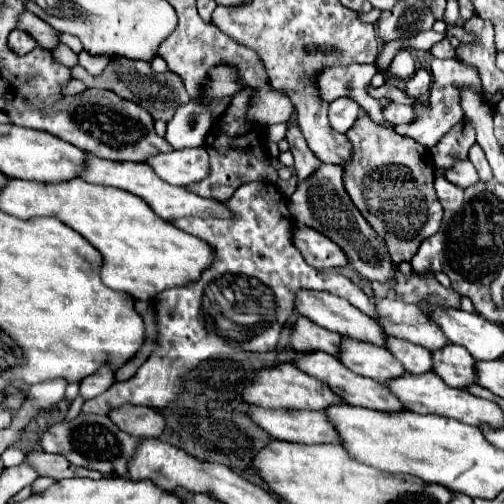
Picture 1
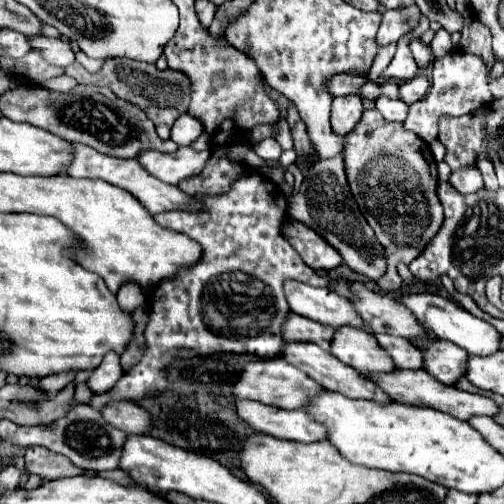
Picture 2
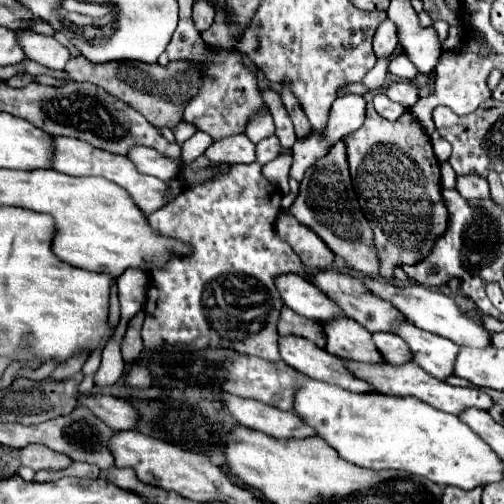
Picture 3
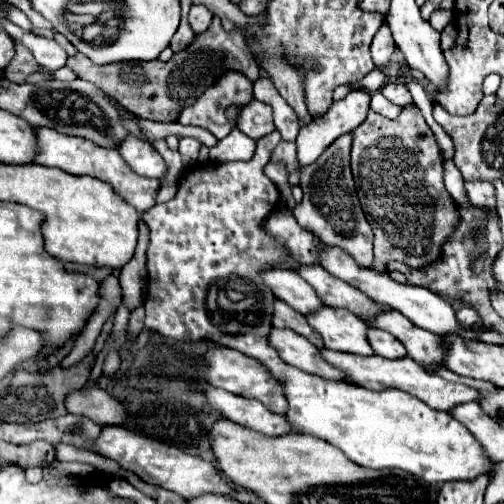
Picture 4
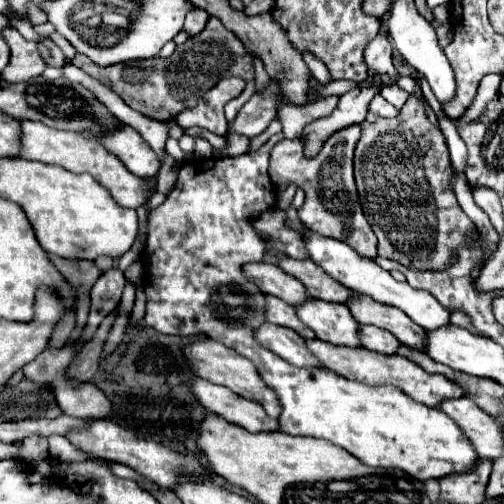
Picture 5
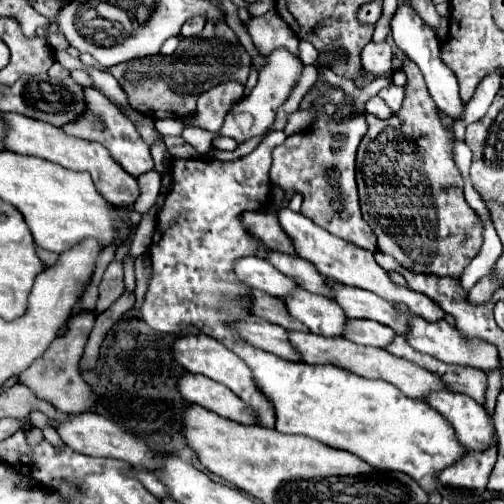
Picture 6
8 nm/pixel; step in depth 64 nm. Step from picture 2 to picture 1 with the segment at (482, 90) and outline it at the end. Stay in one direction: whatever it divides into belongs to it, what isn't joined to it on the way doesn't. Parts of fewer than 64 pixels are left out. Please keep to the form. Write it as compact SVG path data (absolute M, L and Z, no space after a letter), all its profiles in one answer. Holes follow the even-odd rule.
M436 58L432 62L430 70L432 70L432 76L434 76L434 84L430 88L428 108L424 108L422 104L416 104L414 106L416 114L418 114L416 122L414 124L404 124L404 126L396 126L398 134L412 138L418 144L424 144L426 148L432 148L434 144L438 144L438 140L444 136L444 132L448 132L452 128L452 124L458 124L464 118L464 112L462 112L462 106L460 106L460 88L472 88L478 94L484 94L476 70L470 68L470 66L464 66L456 58L452 58L452 60L438 60Z

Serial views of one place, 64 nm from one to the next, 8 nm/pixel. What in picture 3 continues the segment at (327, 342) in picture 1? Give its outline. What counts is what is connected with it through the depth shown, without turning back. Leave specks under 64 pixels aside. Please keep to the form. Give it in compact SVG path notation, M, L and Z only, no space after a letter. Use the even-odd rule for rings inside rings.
M282 308L282 314L280 314L280 322L278 322L278 332L288 336L288 334L294 334L294 336L302 336L302 338L308 338L312 340L314 344L318 344L320 348L326 346L326 334L322 330L322 324L310 318L304 318L300 314L296 314L294 310L290 308Z

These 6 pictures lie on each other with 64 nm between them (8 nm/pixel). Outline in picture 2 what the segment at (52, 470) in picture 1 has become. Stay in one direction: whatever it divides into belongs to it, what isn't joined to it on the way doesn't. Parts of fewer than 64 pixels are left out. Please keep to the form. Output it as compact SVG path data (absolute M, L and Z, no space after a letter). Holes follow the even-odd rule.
M28 446L24 452L26 460L26 470L30 474L38 474L44 480L54 480L54 478L64 478L64 476L78 476L84 474L86 470L76 468L66 456L50 452L42 446Z

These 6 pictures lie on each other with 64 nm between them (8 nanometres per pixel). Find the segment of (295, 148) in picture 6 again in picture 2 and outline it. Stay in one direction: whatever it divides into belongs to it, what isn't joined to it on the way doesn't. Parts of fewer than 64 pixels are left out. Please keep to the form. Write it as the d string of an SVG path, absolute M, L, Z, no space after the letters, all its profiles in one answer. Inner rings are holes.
M336 156L332 160L318 160L310 170L304 174L304 182L300 190L290 198L292 204L288 204L288 214L316 230L320 236L324 236L344 258L344 262L358 274L364 274L366 278L382 278L386 272L386 260L384 252L380 248L380 242L374 236L374 230L368 226L366 218L358 210L346 174L344 174L344 160L342 156Z

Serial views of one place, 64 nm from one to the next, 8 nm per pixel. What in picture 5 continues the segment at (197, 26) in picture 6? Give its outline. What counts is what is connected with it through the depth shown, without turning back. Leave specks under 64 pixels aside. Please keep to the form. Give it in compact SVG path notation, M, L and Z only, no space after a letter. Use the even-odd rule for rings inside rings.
M194 8L194 10L190 10L188 16L186 16L184 30L186 30L190 36L196 36L196 34L200 34L200 32L204 30L208 18L210 18L208 12L204 12L202 8Z

